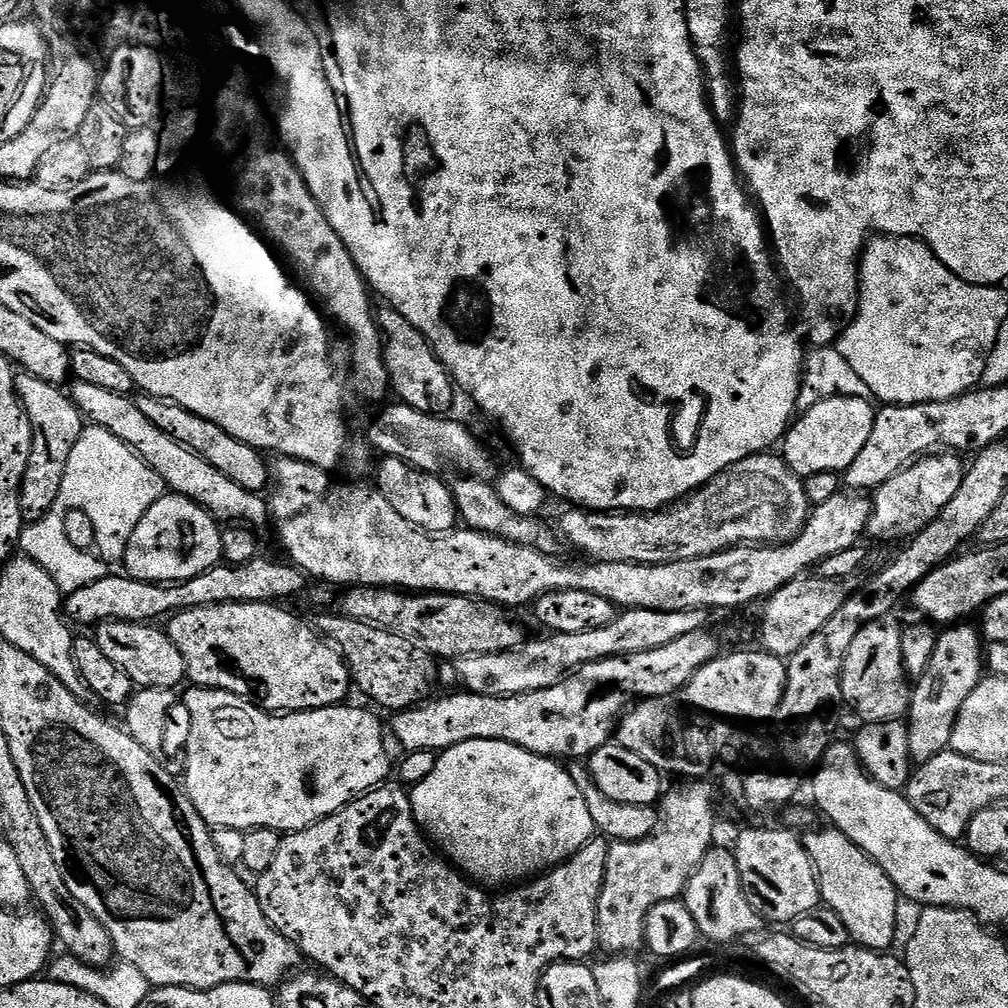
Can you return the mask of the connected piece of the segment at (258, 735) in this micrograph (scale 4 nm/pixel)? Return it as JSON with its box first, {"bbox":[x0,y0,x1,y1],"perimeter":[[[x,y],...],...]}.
{"bbox":[182,686,394,834],"perimeter":[[[195,686],[189,687],[189,692],[182,696],[182,708],[184,704],[184,708],[188,711],[188,720],[192,725],[188,728],[188,761],[184,764],[184,784],[182,780],[182,788],[188,797],[188,801],[192,803],[194,806],[194,810],[198,810],[198,814],[200,817],[208,823],[209,829],[214,828],[233,828],[234,830],[238,830],[239,832],[250,832],[254,828],[269,828],[270,830],[274,830],[275,832],[281,834],[287,834],[289,832],[300,832],[303,828],[309,828],[312,824],[316,824],[319,820],[324,820],[327,816],[333,816],[336,812],[340,811],[340,809],[347,806],[347,804],[351,804],[353,800],[357,800],[359,796],[363,796],[365,792],[371,792],[374,788],[379,788],[381,785],[385,783],[384,780],[388,776],[388,771],[393,771],[394,768],[394,760],[392,764],[392,760],[388,757],[388,744],[384,741],[384,732],[386,736],[386,724],[379,720],[378,717],[375,716],[372,712],[367,712],[364,708],[348,708],[349,706],[333,706],[331,708],[315,708],[314,710],[310,710],[309,712],[285,712],[283,714],[273,714],[270,712],[264,712],[261,708],[256,707],[254,704],[248,703],[247,700],[243,700],[240,696],[235,696],[234,694],[230,694],[229,692],[223,692],[221,688],[197,688]]]}

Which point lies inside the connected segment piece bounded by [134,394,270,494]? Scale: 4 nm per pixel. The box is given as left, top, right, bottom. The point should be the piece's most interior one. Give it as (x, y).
(240, 463)

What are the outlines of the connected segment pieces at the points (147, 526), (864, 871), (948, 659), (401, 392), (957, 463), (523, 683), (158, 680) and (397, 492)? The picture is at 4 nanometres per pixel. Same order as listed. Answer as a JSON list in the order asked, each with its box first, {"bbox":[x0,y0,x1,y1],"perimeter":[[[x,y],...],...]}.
[{"bbox":[122,494,221,584],"perimeter":[[[165,494],[158,502],[154,502],[154,506],[150,506],[150,510],[146,510],[142,522],[138,522],[134,534],[130,534],[122,561],[123,567],[128,567],[125,568],[127,575],[133,580],[145,580],[151,584],[174,584],[178,580],[189,580],[221,563],[221,531],[217,520],[205,508],[199,508],[190,498]]]},{"bbox":[803,826,902,952],"perimeter":[[[824,826],[821,832],[808,830],[803,833],[804,848],[810,854],[816,867],[820,883],[821,901],[834,914],[842,918],[849,937],[861,948],[872,948],[876,952],[891,949],[896,940],[896,919],[900,916],[902,897],[896,891],[894,882],[871,860],[846,834],[837,828]]]},{"bbox":[906,622,986,765],"perimeter":[[[961,622],[939,633],[930,666],[926,666],[926,674],[919,676],[911,689],[912,706],[906,720],[913,765],[925,764],[930,758],[949,751],[962,706],[986,675],[986,644],[981,629],[970,625]]]},{"bbox":[378,306,457,417],"perimeter":[[[391,306],[379,309],[378,323],[384,342],[384,361],[388,371],[391,391],[396,391],[395,399],[401,404],[408,404],[414,410],[431,416],[447,417],[456,400],[457,385],[448,372],[448,367],[434,354],[427,338],[419,332],[398,310]]]},{"bbox":[867,454,966,541],"perimeter":[[[929,454],[917,460],[909,468],[904,468],[898,474],[894,474],[894,478],[890,478],[883,486],[875,489],[872,517],[868,519],[867,535],[873,536],[876,540],[901,539],[900,541],[903,541],[905,538],[917,536],[922,529],[930,526],[930,522],[934,522],[934,518],[938,518],[938,514],[944,509],[946,502],[950,502],[950,498],[954,498],[954,494],[958,494],[958,489],[962,487],[966,464],[960,460],[963,459],[956,454]]]},{"bbox":[454,608,709,698],"perimeter":[[[630,608],[616,615],[610,626],[602,626],[599,630],[582,630],[582,634],[544,634],[541,640],[529,639],[514,650],[485,656],[467,656],[465,660],[455,661],[454,668],[457,678],[464,683],[461,684],[463,691],[473,692],[475,696],[506,698],[537,692],[558,686],[558,682],[590,662],[638,654],[642,650],[658,650],[658,646],[666,646],[666,642],[674,642],[674,638],[701,631],[707,625],[704,623],[708,616],[709,613],[702,608],[673,612]]]},{"bbox":[94,620,188,690],"perimeter":[[[108,620],[105,624],[95,625],[94,632],[98,650],[102,650],[102,654],[106,654],[110,662],[114,662],[114,666],[122,666],[137,689],[176,690],[180,683],[185,683],[188,671],[184,660],[163,627],[151,623],[132,624],[129,620]]]},{"bbox":[375,456,458,534],"perimeter":[[[385,456],[379,462],[380,469],[376,472],[375,481],[378,491],[386,498],[386,502],[390,502],[390,506],[394,506],[394,510],[398,510],[398,514],[402,514],[402,518],[406,518],[406,522],[433,534],[451,532],[457,527],[458,513],[452,489],[440,481],[439,475],[418,470],[414,465],[393,456]]]}]

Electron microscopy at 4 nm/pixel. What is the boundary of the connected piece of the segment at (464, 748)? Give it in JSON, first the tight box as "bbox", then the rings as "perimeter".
{"bbox":[410,740,594,886],"perimeter":[[[471,740],[470,742],[456,744],[453,748],[444,749],[443,752],[437,755],[436,765],[430,774],[430,778],[418,782],[411,789],[410,799],[412,801],[412,819],[427,833],[431,843],[435,845],[467,879],[480,886],[492,886],[488,884],[512,886],[517,882],[527,881],[537,874],[543,874],[547,872],[548,869],[564,863],[565,860],[569,860],[575,852],[582,850],[582,846],[586,846],[586,842],[593,839],[594,836],[590,810],[586,810],[586,798],[582,798],[582,790],[578,790],[571,771],[569,771],[563,763],[557,762],[555,759],[547,756],[539,756],[533,752],[527,752],[513,744],[498,742],[497,740]]]}

